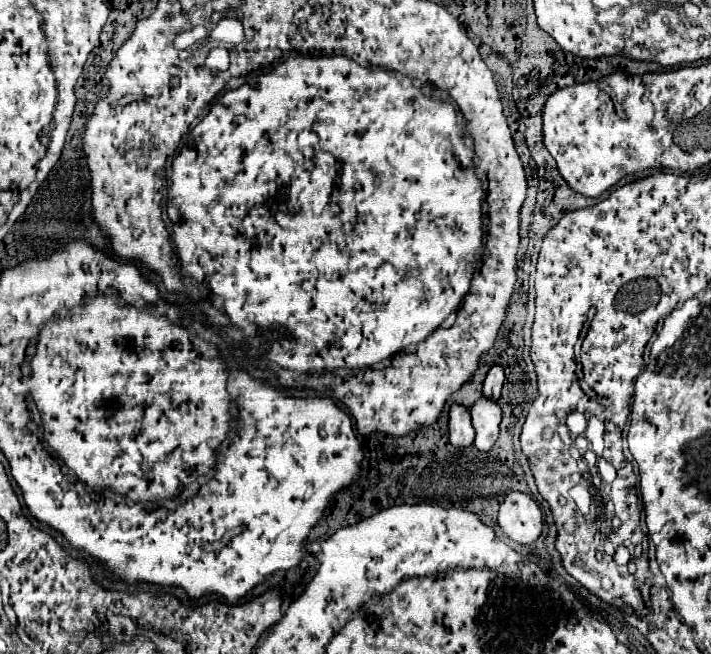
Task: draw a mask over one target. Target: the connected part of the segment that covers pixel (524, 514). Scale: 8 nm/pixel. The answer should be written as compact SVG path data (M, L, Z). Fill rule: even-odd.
M511 491L499 507L499 525L507 537L529 545L543 529L539 505L527 493Z

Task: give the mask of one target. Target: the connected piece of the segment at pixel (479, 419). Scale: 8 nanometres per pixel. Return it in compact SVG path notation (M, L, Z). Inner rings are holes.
M481 397L471 409L471 417L473 417L473 427L477 431L475 447L485 453L495 445L495 441L499 437L501 409L495 401L489 401L489 399Z

